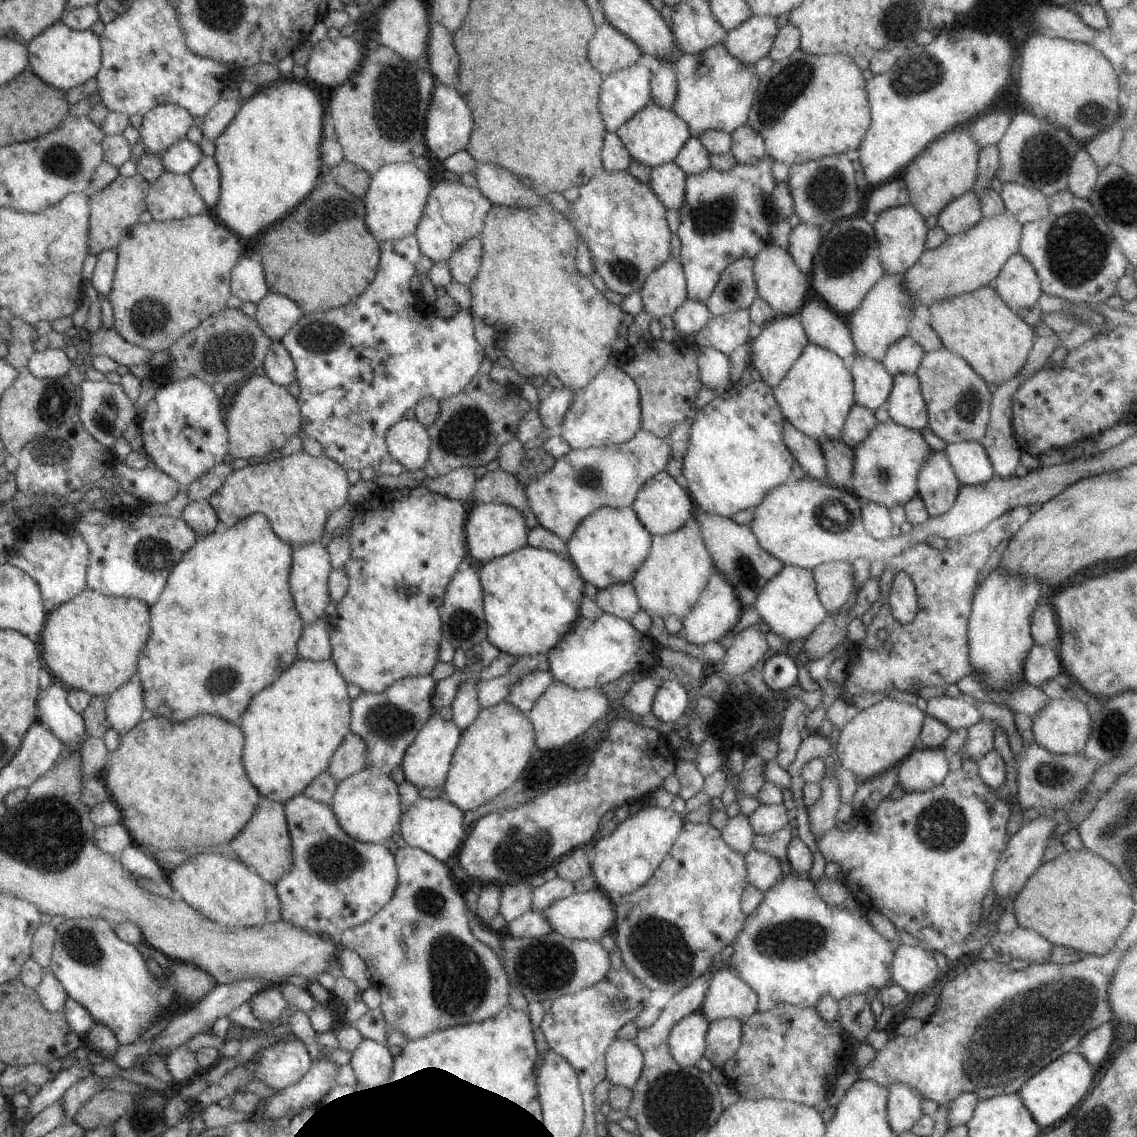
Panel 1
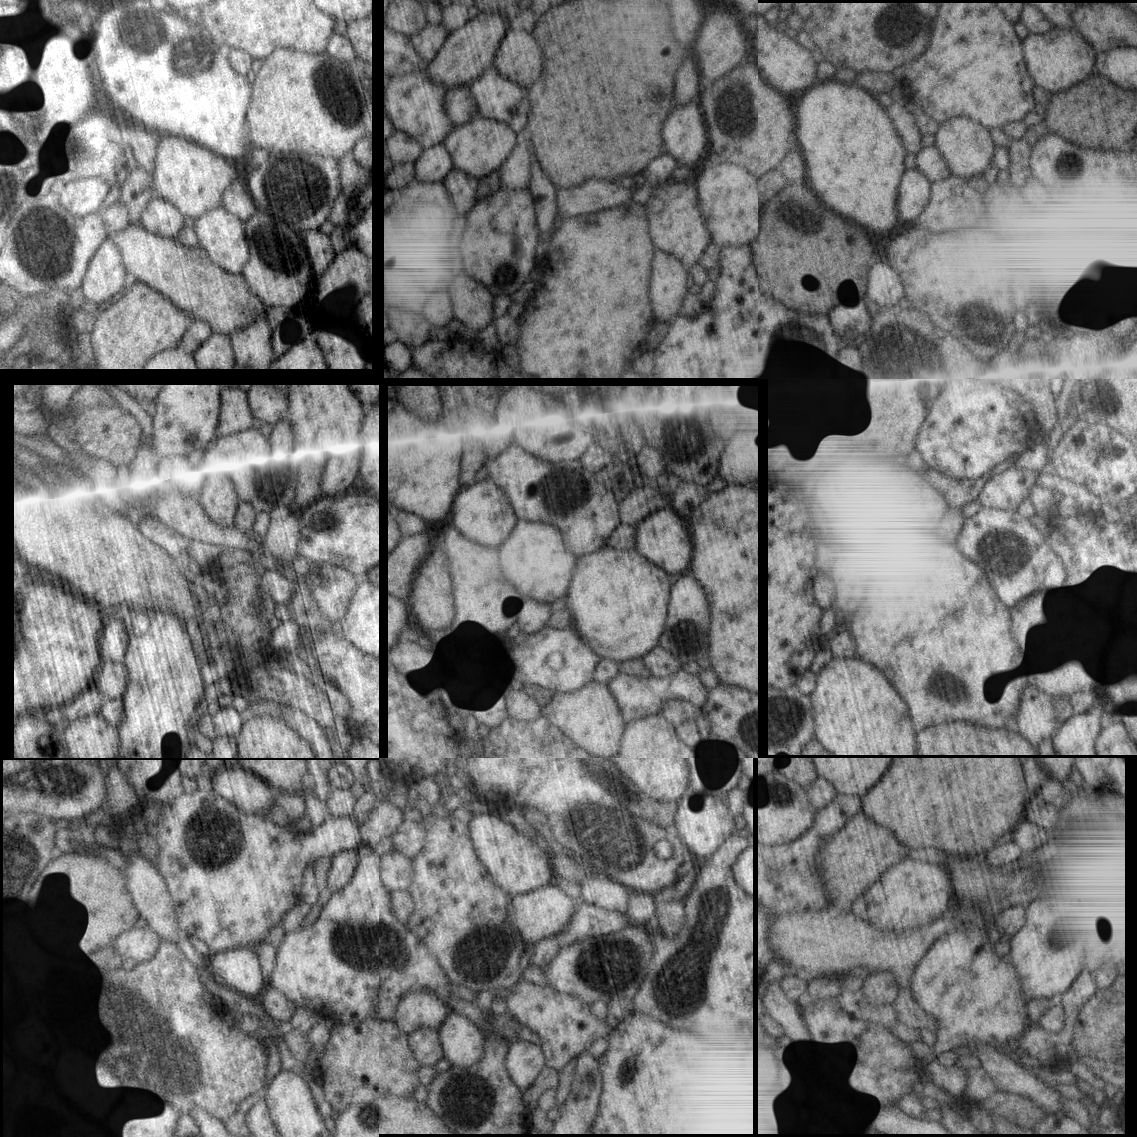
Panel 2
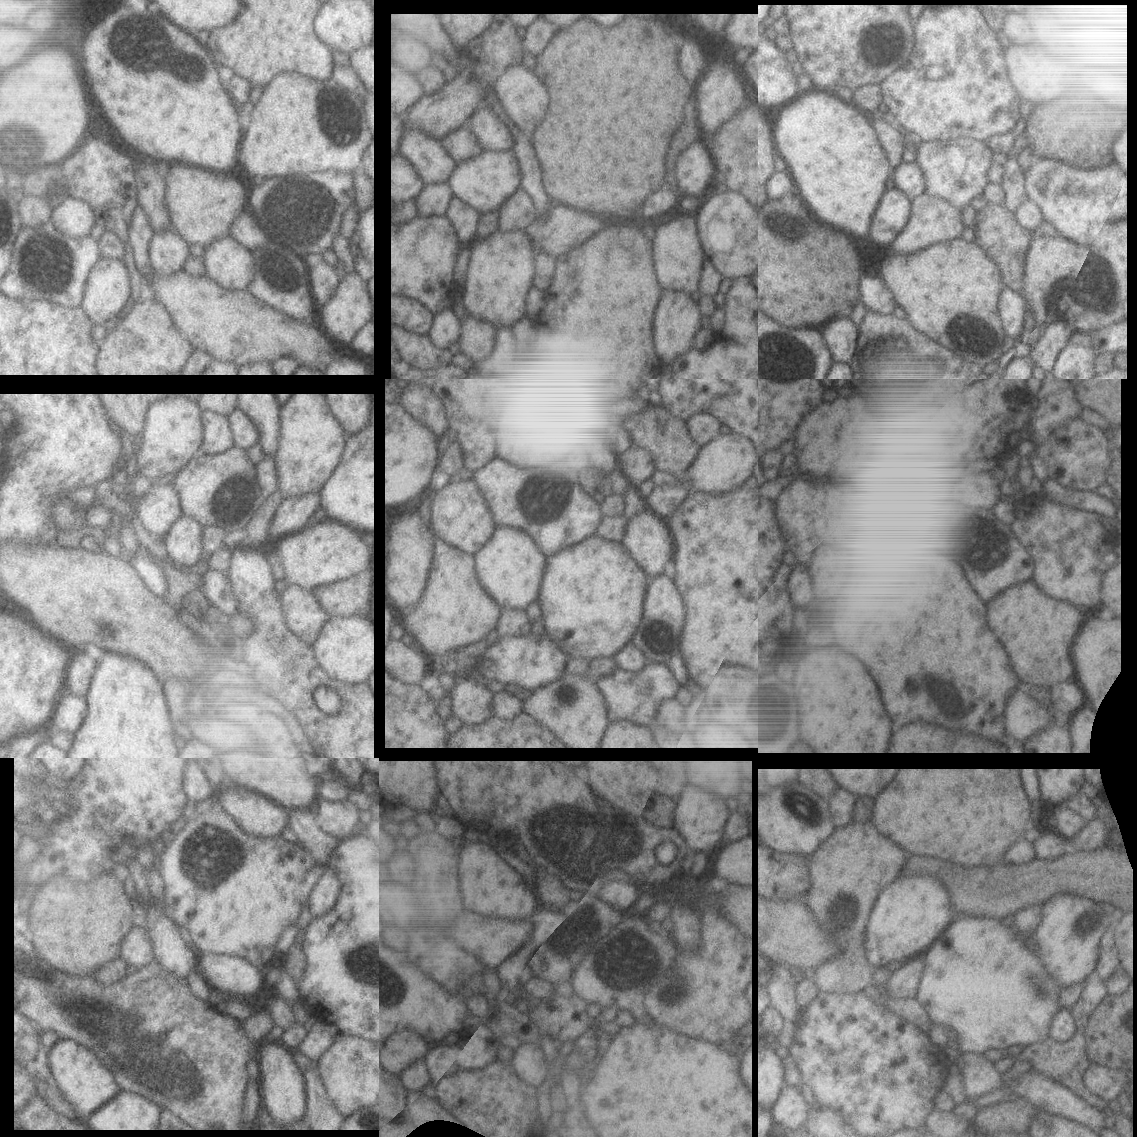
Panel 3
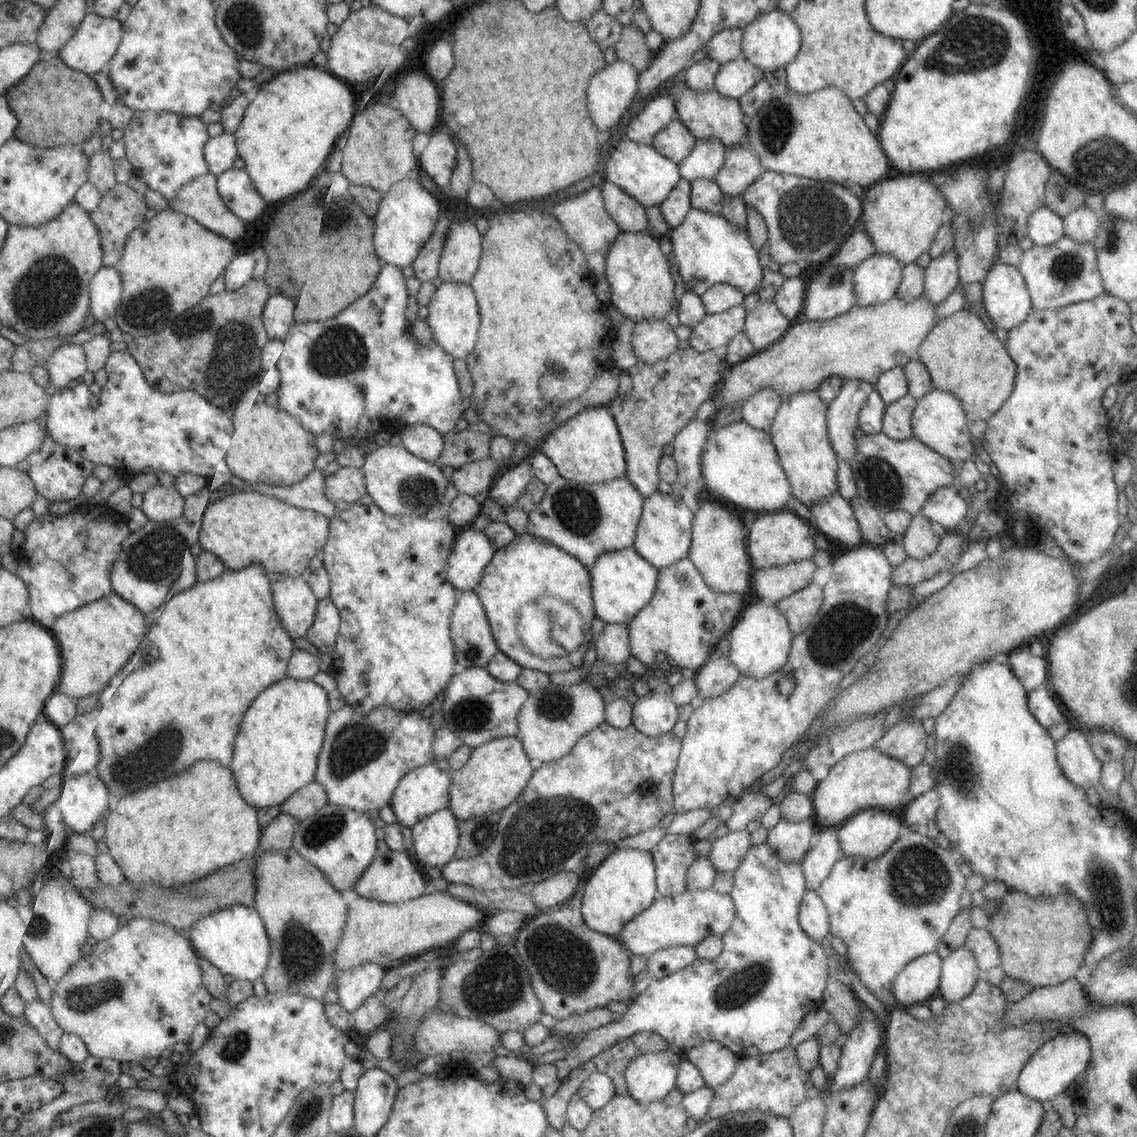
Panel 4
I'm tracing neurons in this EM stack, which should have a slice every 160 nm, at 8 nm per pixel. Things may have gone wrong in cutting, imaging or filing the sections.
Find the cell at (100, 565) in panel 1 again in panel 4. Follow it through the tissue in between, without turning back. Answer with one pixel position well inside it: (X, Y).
(151, 559)

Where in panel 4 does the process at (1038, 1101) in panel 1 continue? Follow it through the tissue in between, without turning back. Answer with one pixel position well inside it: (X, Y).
(1049, 1070)

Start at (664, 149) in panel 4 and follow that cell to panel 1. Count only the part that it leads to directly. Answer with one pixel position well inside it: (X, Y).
(663, 84)

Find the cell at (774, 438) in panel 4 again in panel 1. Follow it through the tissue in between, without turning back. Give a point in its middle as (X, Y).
(815, 396)

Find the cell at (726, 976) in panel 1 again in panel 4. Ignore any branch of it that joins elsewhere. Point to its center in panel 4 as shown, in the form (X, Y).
(717, 1064)

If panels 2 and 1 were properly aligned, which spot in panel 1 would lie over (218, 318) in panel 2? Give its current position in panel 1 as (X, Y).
(902, 327)

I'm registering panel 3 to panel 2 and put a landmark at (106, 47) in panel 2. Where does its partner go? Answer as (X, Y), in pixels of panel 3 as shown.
(106, 64)

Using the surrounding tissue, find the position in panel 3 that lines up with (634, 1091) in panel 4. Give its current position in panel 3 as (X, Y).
(500, 1070)

